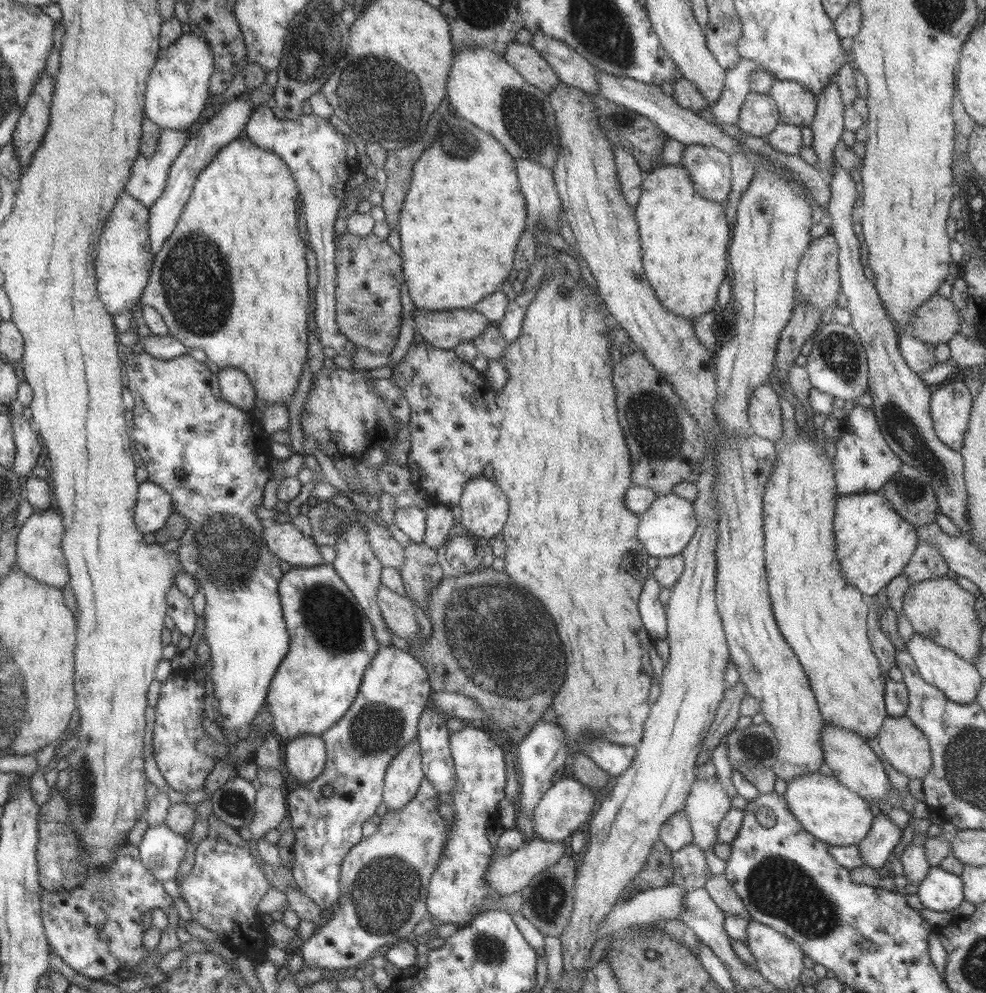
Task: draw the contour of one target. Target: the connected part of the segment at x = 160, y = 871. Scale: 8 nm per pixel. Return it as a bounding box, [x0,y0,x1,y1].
[137,824,186,883]

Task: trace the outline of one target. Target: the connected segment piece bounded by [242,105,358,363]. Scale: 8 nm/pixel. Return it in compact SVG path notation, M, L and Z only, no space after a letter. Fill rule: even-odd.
M266 105L254 108L242 134L254 145L270 150L281 158L297 183L306 222L307 242L315 253L318 268L314 311L318 340L326 352L333 356L347 356L351 363L356 355L355 344L339 333L335 323L336 246L333 242L333 224L340 212L341 200L345 196L345 183L358 168L353 141L349 135L337 131L326 118L313 113L302 113L295 120L278 119Z

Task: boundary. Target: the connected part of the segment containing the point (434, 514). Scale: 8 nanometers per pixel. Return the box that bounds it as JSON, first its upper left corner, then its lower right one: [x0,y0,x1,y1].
[421,504,456,550]

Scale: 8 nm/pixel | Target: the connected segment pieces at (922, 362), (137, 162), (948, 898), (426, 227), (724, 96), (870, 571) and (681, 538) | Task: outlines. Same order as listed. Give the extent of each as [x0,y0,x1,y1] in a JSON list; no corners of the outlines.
[[897,332,935,377],[124,128,186,208],[916,866,964,912],[398,110,526,310],[709,58,757,124],[832,492,918,599],[637,492,697,559]]

